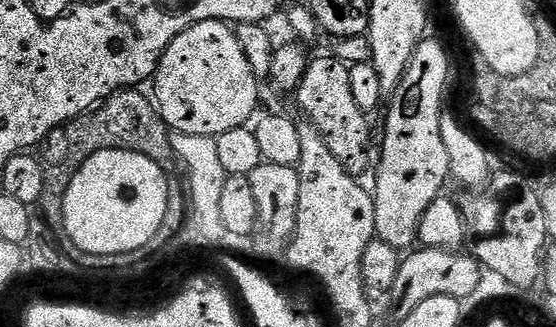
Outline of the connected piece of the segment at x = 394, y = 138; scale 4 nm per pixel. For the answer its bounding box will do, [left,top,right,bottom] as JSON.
[371,38,451,250]

